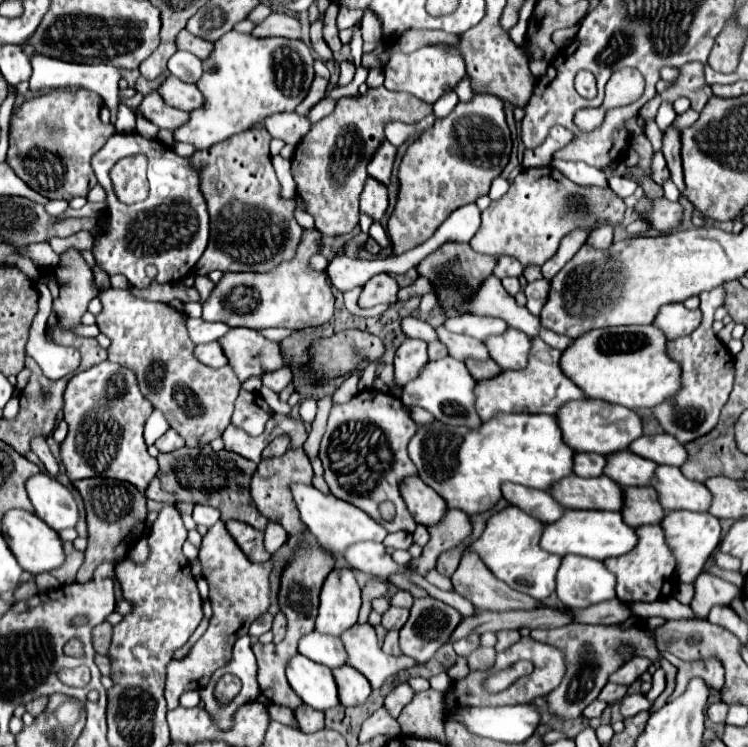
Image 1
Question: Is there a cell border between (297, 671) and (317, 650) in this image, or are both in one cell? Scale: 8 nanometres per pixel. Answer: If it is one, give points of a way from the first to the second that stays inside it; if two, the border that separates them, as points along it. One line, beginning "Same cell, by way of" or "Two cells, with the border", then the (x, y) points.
Two cells, with the border (299, 654), (304, 655), (309, 659), (312, 659), (315, 663), (320, 663), (325, 667), (329, 667), (329, 669), (332, 670)

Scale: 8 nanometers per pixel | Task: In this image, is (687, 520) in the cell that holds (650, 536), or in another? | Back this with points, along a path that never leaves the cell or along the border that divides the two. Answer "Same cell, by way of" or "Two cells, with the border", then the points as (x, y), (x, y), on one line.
Two cells, with the border (661, 524), (661, 527), (664, 527), (665, 530), (667, 543), (669, 544), (669, 547), (671, 547), (671, 549), (674, 551), (677, 560), (676, 570)

